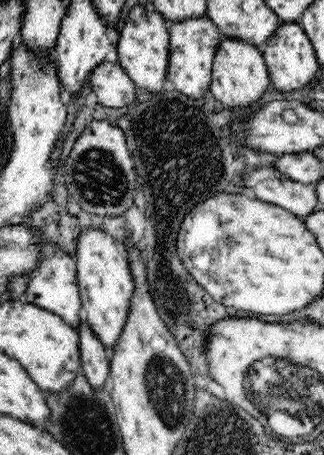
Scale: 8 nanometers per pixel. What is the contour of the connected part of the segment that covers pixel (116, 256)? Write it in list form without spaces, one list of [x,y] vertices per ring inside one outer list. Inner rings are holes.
[[[84,229],[78,237],[76,247],[76,276],[82,306],[80,321],[87,323],[89,330],[97,336],[105,351],[111,355],[130,315],[134,294],[134,276],[127,261],[121,255],[119,243],[105,230]]]

